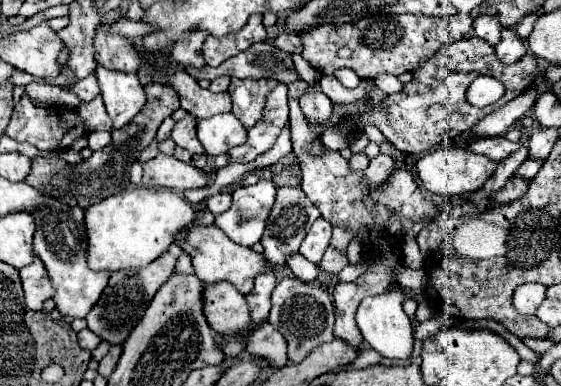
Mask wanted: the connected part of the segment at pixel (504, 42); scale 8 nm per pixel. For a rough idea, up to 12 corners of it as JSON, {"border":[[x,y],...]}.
{"border":[[502,30],[494,46],[498,60],[516,62],[528,52],[514,30]]}

